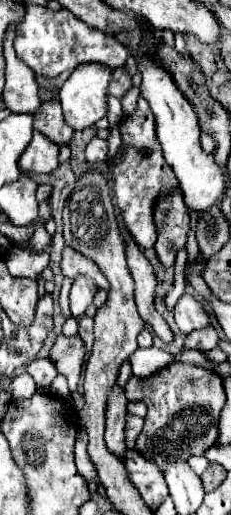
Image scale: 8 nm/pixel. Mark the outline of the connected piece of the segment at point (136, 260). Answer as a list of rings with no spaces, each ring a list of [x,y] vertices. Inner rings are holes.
[[[123,233],[125,245],[127,245],[127,265],[129,271],[133,275],[135,281],[135,303],[139,309],[141,319],[145,319],[151,329],[155,331],[155,335],[163,341],[163,343],[173,343],[173,331],[167,325],[167,321],[155,311],[155,275],[153,275],[153,267],[151,263],[145,259],[145,255],[139,251],[139,247],[135,245],[135,241],[131,239],[129,233]]]

